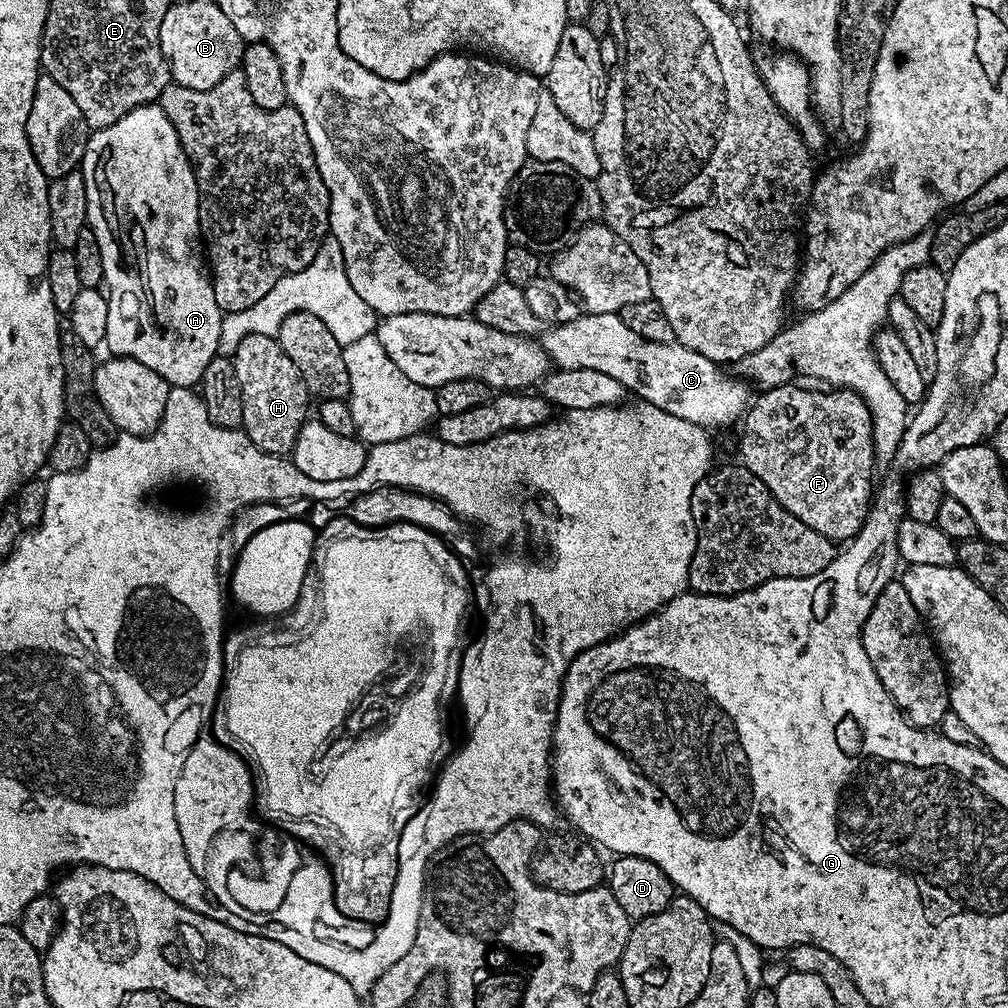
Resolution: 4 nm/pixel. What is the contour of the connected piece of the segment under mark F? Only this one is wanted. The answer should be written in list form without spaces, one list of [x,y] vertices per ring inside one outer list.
[[[796,382],[761,391],[751,401],[743,417],[744,433],[740,436],[740,456],[750,470],[770,490],[782,507],[794,518],[806,522],[810,530],[818,530],[833,542],[853,540],[868,517],[874,495],[875,442],[872,440],[872,412],[867,402],[856,392],[846,388],[815,392],[799,388]]]

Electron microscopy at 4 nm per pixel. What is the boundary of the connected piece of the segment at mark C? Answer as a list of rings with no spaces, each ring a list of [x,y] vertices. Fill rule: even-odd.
[[[614,312],[581,314],[572,322],[549,327],[538,341],[557,369],[585,368],[598,370],[598,374],[610,374],[610,378],[618,378],[629,393],[637,392],[643,403],[658,406],[658,410],[666,414],[686,418],[709,430],[724,428],[736,419],[737,423],[750,404],[747,386],[727,376],[724,373],[727,371],[713,360],[702,358],[702,354],[678,343],[663,344],[638,338]]]

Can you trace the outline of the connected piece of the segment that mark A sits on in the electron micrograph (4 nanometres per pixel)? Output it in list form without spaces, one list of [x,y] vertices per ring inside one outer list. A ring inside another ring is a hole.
[[[159,103],[143,104],[130,114],[118,118],[110,126],[95,129],[89,135],[88,145],[84,151],[84,159],[80,161],[79,171],[84,173],[86,182],[86,210],[88,211],[88,227],[94,230],[94,238],[98,238],[98,250],[102,250],[102,266],[104,286],[109,304],[108,324],[105,334],[105,347],[108,346],[112,356],[128,356],[131,360],[142,362],[142,366],[150,366],[150,370],[168,381],[169,385],[178,388],[192,388],[199,385],[206,366],[217,356],[220,350],[220,322],[222,313],[218,302],[214,302],[214,290],[206,267],[206,256],[202,251],[200,234],[200,215],[198,214],[198,190],[196,179],[192,173],[190,162],[178,142],[178,134],[174,126],[170,126],[170,118],[166,118]]]

